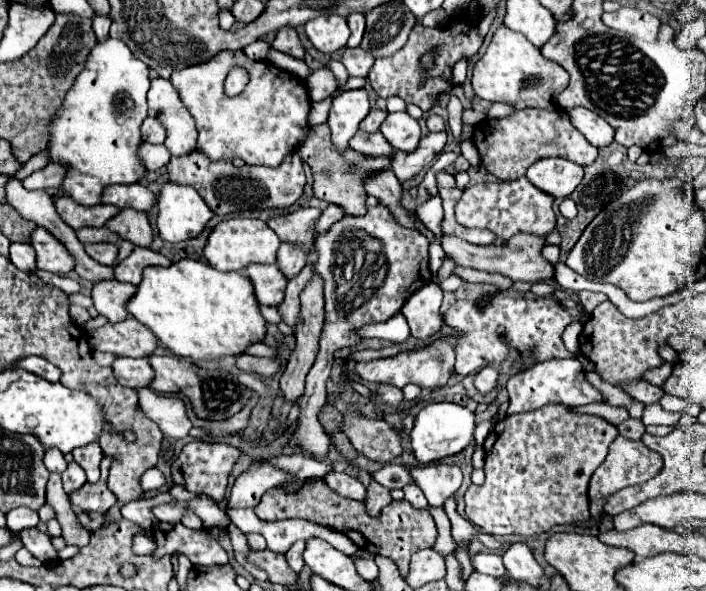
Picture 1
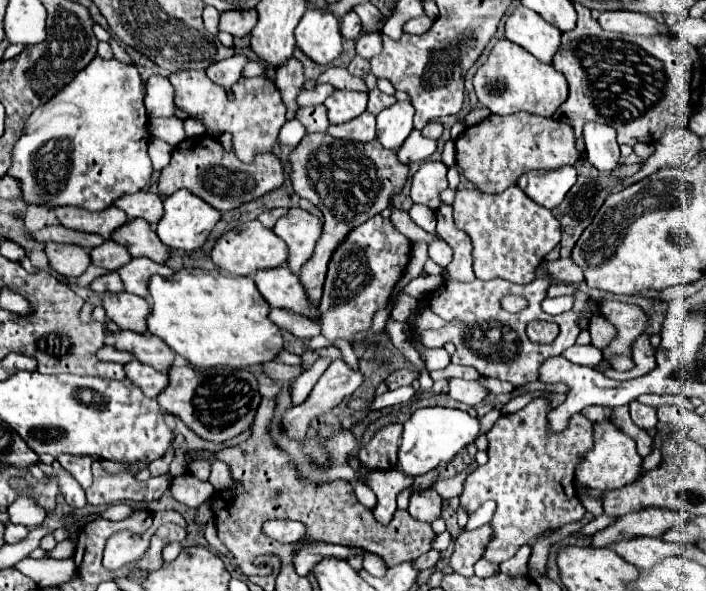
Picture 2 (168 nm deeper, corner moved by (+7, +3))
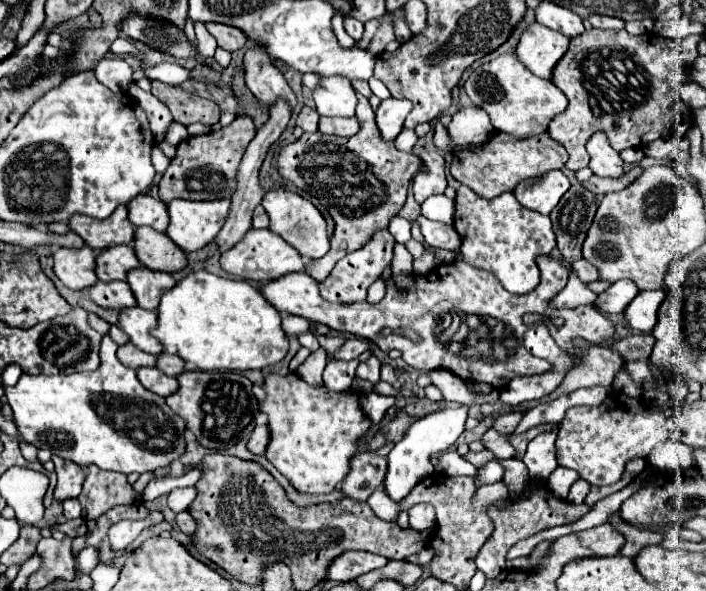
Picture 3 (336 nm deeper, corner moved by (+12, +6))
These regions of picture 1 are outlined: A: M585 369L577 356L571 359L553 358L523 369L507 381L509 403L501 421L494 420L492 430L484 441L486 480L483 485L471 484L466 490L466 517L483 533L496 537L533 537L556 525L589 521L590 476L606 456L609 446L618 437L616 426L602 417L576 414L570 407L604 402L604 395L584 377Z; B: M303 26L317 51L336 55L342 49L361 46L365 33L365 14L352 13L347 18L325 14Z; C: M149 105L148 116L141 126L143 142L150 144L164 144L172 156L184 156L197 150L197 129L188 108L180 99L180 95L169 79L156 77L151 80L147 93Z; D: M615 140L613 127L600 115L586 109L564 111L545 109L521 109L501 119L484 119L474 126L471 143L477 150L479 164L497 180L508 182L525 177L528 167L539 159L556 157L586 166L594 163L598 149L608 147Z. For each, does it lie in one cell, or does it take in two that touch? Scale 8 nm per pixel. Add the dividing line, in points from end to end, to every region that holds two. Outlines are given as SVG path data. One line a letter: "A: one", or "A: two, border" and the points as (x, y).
A: two, border (569, 407), (561, 402), (548, 402), (535, 409), (507, 414)
B: two, border (347, 18), (346, 22), (349, 32), (346, 41), (347, 47)
C: two, border (149, 117), (153, 116), (165, 128), (166, 135), (163, 143)
D: two, border (567, 111), (566, 114), (571, 124), (593, 146), (598, 148)

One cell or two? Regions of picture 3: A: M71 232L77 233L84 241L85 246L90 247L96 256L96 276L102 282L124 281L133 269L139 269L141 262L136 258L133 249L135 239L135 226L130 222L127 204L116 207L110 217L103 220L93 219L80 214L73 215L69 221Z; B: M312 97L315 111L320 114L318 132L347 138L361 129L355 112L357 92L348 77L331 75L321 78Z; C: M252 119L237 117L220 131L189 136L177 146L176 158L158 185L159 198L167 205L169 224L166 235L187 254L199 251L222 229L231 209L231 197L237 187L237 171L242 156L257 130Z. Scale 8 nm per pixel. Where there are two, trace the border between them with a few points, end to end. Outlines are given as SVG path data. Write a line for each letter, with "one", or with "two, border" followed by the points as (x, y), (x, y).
A: two, border (131, 245), (115, 244), (104, 248), (98, 253)
B: two, border (320, 116), (338, 116), (355, 116)
C: two, border (230, 198), (228, 196), (196, 200), (174, 198), (167, 205)

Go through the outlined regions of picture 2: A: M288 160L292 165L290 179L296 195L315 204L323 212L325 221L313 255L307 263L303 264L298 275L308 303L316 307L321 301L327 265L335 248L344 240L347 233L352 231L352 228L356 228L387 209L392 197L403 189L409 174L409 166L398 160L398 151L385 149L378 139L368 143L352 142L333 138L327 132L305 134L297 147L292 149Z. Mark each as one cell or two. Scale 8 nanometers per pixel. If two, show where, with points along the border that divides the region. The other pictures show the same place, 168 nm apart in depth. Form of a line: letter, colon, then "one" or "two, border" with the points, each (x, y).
A: one

